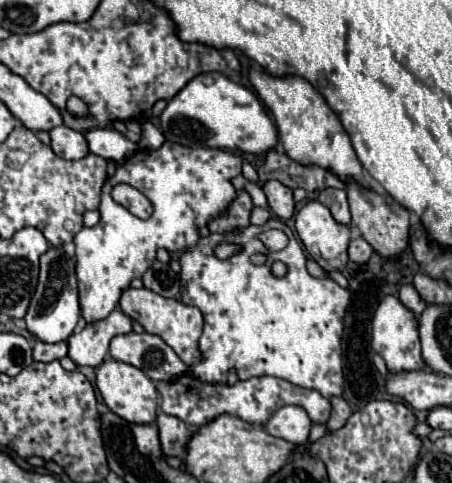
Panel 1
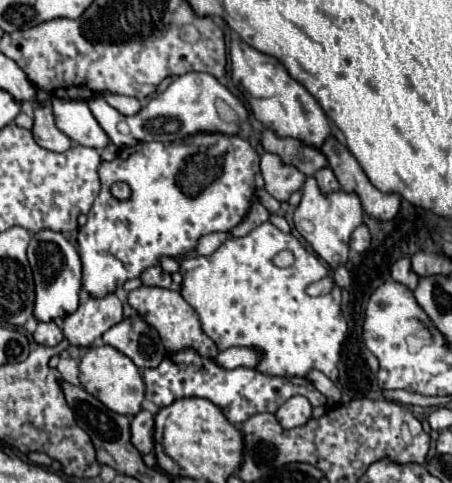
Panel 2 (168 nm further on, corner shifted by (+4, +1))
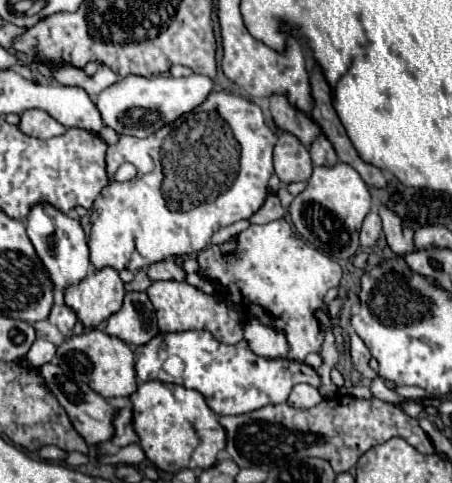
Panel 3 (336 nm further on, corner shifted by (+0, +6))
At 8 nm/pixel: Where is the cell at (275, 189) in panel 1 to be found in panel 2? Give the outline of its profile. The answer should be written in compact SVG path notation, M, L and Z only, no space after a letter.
M265 152L261 156L261 174L265 178L265 190L279 202L287 202L289 196L305 182L305 174L295 166L283 164L277 154Z

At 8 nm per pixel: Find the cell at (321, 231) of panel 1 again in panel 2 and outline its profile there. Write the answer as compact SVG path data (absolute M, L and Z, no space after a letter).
M313 176L307 178L305 186L303 186L303 198L299 202L299 206L295 208L293 214L293 224L297 228L297 232L313 246L313 250L331 266L337 268L341 264L347 262L347 254L349 254L349 238L351 232L363 224L363 208L359 202L359 196L355 192L345 192L345 190L337 190L337 192L321 192L317 180Z

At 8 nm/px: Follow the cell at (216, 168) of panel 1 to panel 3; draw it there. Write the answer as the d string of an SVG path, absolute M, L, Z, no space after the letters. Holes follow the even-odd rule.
M213 91L195 111L165 125L151 137L137 139L123 135L119 143L107 149L109 185L99 193L91 209L91 265L95 269L113 267L115 271L139 271L167 257L183 257L187 253L203 251L217 229L249 219L263 205L267 197L267 181L273 175L271 157L275 143L277 137L265 125L263 113L255 103L219 91ZM125 161L137 167L137 177L129 183L117 183L113 175Z

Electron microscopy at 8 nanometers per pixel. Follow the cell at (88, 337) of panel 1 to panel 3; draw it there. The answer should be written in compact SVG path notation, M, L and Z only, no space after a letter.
M111 267L87 275L79 285L67 287L65 305L77 313L77 319L93 329L107 321L117 309L121 309L125 297L123 281Z

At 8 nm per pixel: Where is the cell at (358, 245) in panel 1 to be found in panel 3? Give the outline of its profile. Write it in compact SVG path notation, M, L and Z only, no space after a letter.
M371 211L361 227L361 247L371 247L375 245L377 237L381 235L381 217L377 211Z

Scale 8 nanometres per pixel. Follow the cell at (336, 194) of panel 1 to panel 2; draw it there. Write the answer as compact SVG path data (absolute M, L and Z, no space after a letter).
M329 166L317 170L317 172L315 172L315 178L317 178L317 182L319 182L319 186L321 186L323 192L333 192L333 190L339 188L339 182L337 182L337 178L335 178L335 174L331 172Z

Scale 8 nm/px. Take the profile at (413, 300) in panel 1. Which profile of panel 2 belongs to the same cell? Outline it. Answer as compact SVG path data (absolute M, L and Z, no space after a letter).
M405 256L399 258L399 260L391 266L391 276L393 276L393 280L409 286L411 290L415 290L417 282L419 282L419 276L411 270L411 260L405 258Z

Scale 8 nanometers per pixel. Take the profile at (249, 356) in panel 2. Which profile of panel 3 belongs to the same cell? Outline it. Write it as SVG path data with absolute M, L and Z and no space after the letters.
M257 319L247 321L245 327L247 327L245 341L247 341L249 349L253 349L253 353L257 353L259 357L269 357L269 359L287 355L289 345L287 345L287 339L283 333L261 325Z

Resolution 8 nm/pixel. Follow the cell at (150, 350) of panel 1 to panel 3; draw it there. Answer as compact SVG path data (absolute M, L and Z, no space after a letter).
M125 293L125 303L119 313L111 315L105 331L127 345L147 345L159 335L155 309L145 293Z

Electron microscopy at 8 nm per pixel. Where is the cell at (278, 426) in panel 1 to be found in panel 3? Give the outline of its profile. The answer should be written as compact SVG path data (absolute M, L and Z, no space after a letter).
M299 383L299 385L293 387L293 391L291 391L289 399L287 399L287 405L295 407L295 409L311 409L311 407L319 405L321 401L323 401L323 397L315 387Z

